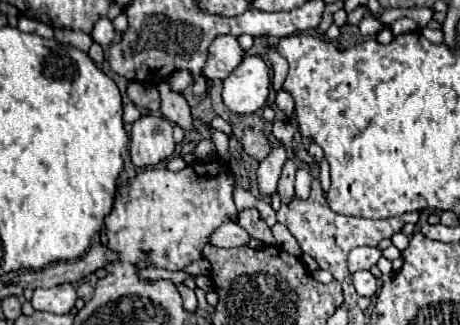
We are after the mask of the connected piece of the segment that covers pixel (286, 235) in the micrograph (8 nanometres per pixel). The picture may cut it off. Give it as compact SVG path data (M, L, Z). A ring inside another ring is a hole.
M274 223L272 225L272 235L276 237L276 243L286 251L286 253L292 253L294 257L300 257L302 251L298 247L298 241L294 239L294 235L282 225L282 223Z

